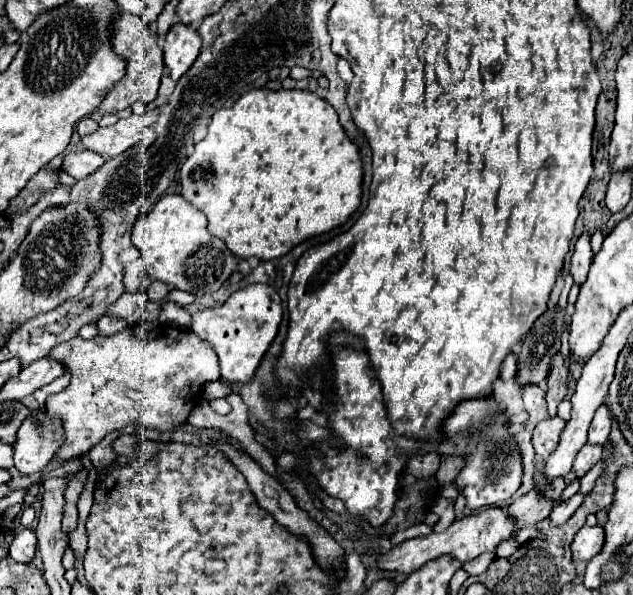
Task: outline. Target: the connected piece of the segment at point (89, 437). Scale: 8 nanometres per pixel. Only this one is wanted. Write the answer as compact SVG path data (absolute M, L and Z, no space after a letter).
M129 326L113 336L93 340L73 338L55 346L49 358L63 362L71 372L69 386L47 398L45 406L51 418L61 420L65 442L53 460L71 460L85 456L109 432L131 424L171 432L187 422L201 386L219 380L217 354L209 342L201 342L189 330L163 326L163 332L147 332L143 326Z

